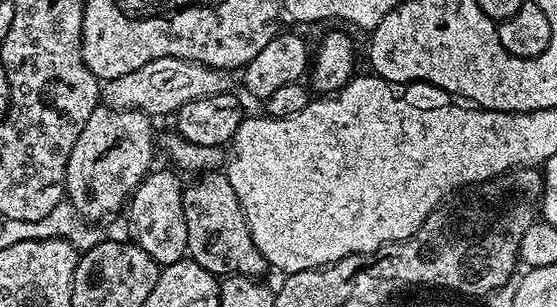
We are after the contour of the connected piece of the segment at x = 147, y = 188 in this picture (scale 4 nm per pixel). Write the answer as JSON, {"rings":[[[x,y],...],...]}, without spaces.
{"rings":[[[152,169],[129,199],[130,237],[160,267],[177,264],[187,254],[187,221],[183,207],[185,182],[178,178],[180,175],[174,169],[171,170]]]}

